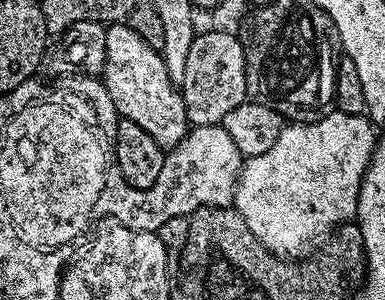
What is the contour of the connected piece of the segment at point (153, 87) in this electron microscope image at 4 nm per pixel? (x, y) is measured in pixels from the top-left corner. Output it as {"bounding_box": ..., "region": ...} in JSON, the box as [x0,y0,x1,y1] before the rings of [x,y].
{"bounding_box":[100,24,188,150],"region":[[[123,24],[107,27],[104,46],[106,64],[102,67],[100,79],[106,85],[110,104],[118,111],[119,117],[148,130],[149,136],[164,150],[177,146],[187,134],[188,121],[179,85],[169,78],[161,51],[148,46],[136,30]]]}

